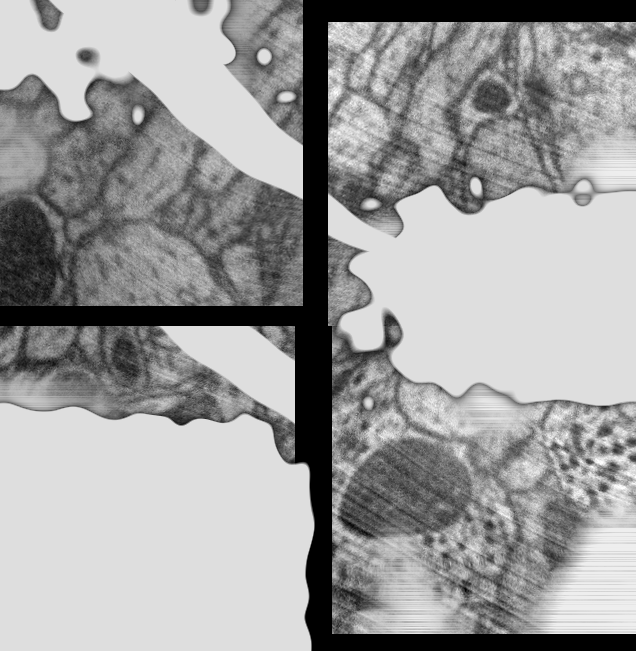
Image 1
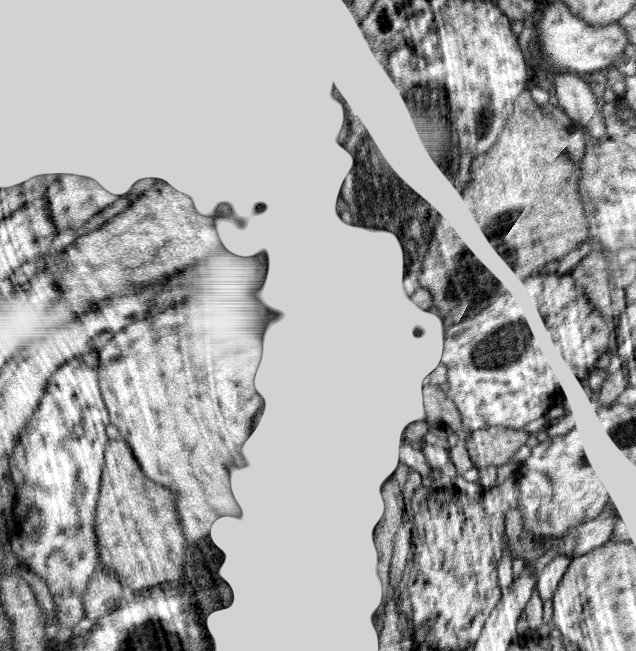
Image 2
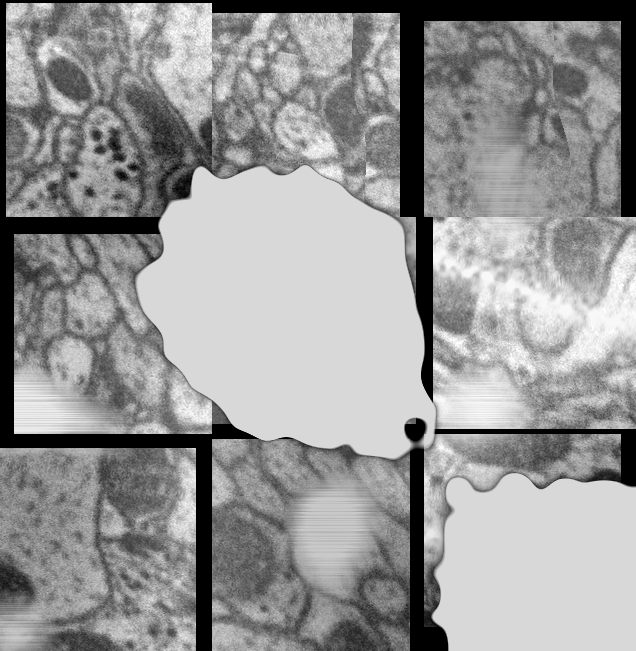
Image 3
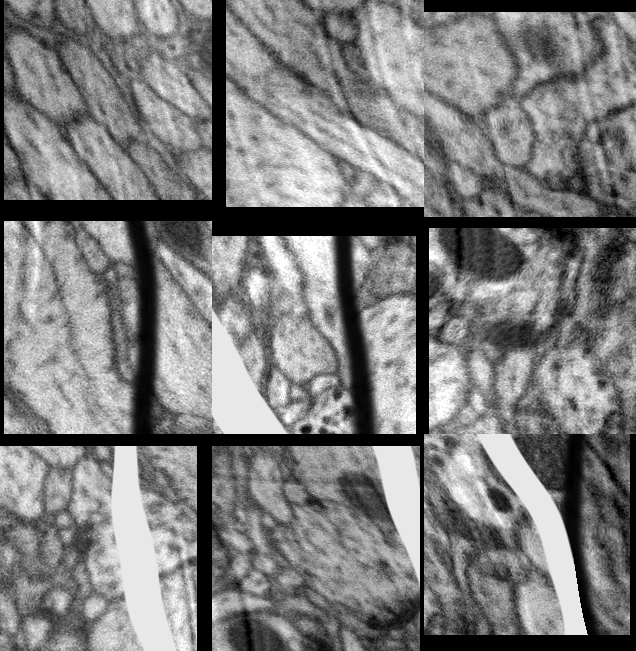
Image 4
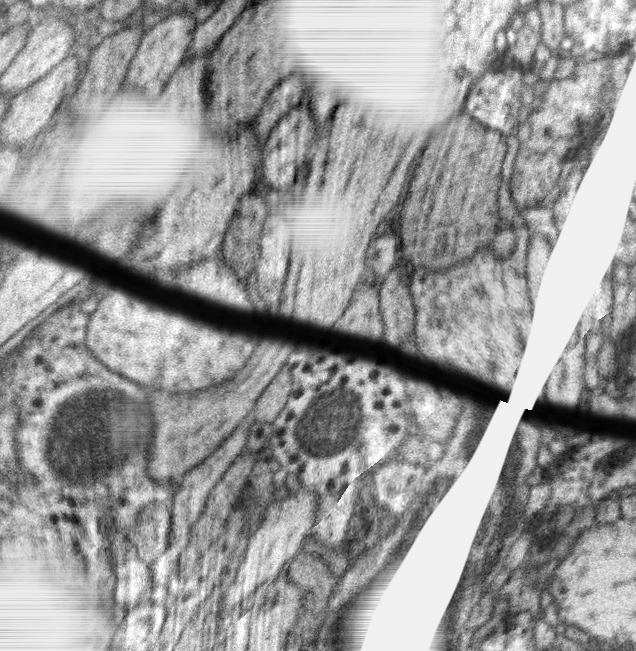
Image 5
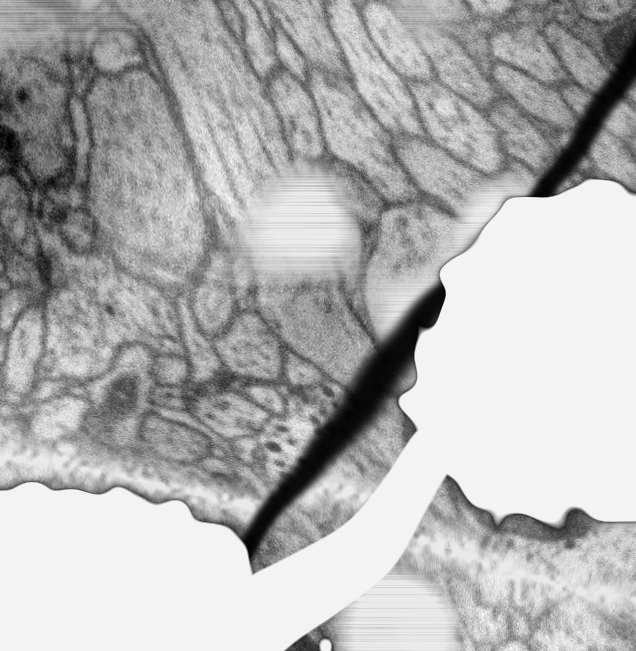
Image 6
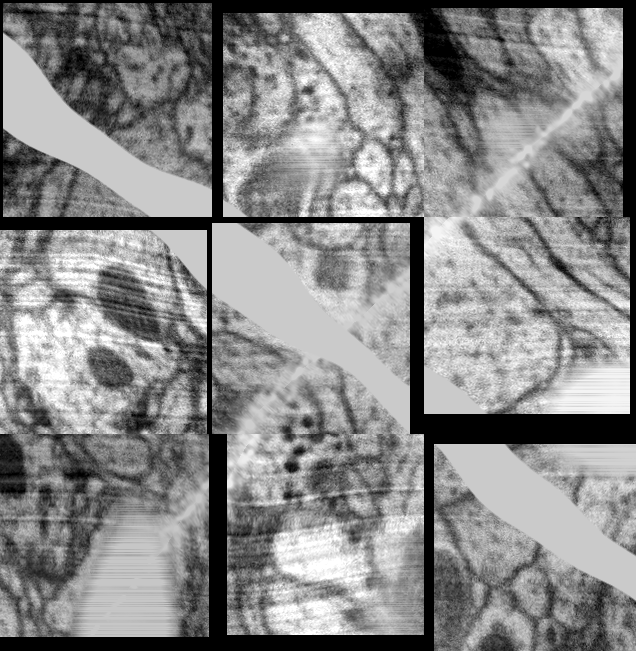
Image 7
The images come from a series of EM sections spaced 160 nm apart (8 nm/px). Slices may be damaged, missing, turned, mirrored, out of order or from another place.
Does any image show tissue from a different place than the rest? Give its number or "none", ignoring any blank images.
none

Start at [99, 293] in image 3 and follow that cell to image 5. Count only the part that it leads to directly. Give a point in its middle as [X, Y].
[283, 154]

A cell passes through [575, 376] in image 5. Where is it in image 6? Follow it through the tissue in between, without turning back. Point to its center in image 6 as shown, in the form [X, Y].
[25, 339]

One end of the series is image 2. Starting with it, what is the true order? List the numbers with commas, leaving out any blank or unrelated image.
2, 7, 4, 5, 6, 1, 3

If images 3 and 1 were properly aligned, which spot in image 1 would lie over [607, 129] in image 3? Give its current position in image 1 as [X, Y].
[449, 146]

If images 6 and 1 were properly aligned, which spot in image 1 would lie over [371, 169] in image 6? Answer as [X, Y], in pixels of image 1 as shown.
[195, 203]

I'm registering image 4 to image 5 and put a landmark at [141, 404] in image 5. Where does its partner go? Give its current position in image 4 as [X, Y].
[481, 18]

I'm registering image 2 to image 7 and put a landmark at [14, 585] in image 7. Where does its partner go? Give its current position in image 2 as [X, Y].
[549, 568]

